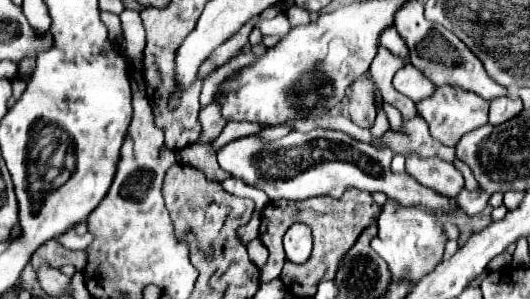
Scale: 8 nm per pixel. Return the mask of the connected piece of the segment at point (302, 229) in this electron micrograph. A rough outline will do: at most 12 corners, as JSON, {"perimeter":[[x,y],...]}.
{"perimeter":[[293,224],[283,236],[285,258],[301,264],[311,254],[311,230]]}

